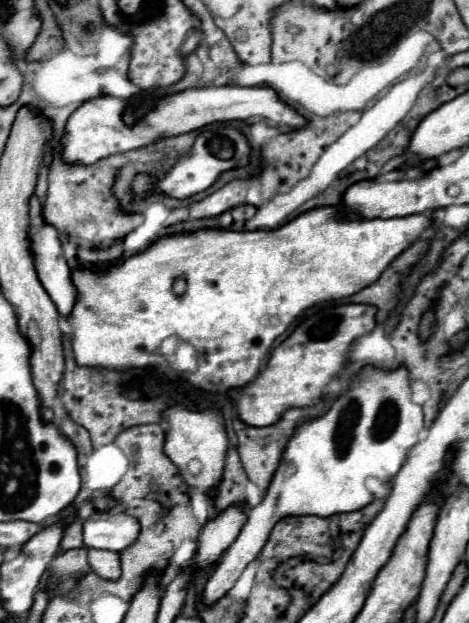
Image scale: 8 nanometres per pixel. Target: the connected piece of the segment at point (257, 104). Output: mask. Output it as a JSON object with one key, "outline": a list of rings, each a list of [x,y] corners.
{"outline":[[[225,85],[225,87],[187,89],[175,95],[165,95],[161,99],[155,99],[153,107],[133,125],[123,123],[123,113],[127,105],[129,105],[127,99],[117,99],[117,97],[97,97],[97,99],[85,101],[67,121],[65,135],[61,139],[63,159],[67,163],[91,165],[99,159],[145,147],[163,137],[191,133],[207,125],[227,123],[227,121],[243,121],[249,125],[265,123],[269,127],[279,129],[281,133],[289,133],[305,125],[305,119],[297,111],[293,111],[289,105],[285,105],[271,87]]]}

